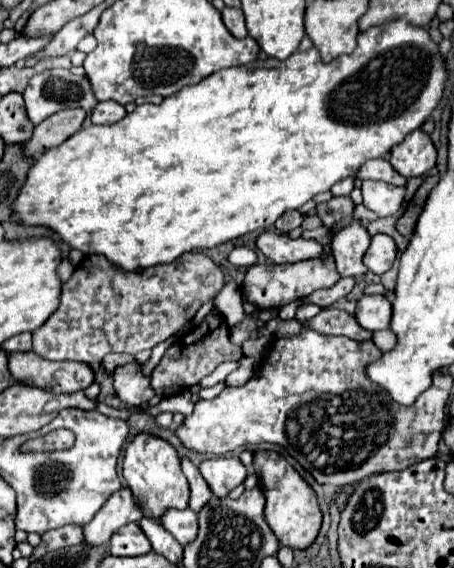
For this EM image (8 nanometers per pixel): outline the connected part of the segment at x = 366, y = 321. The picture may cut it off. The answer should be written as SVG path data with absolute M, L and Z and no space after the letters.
M365 294L357 302L357 312L355 312L359 324L365 330L383 330L389 328L391 322L391 302L383 294Z

